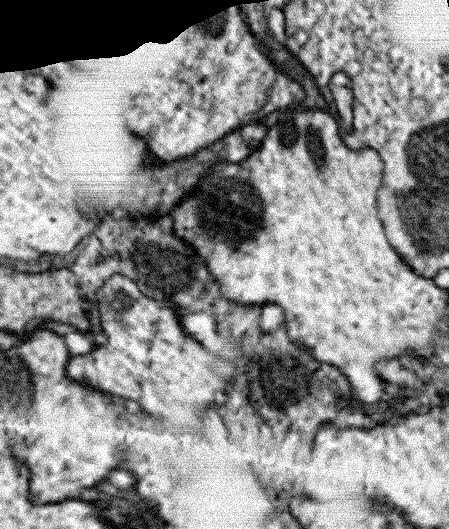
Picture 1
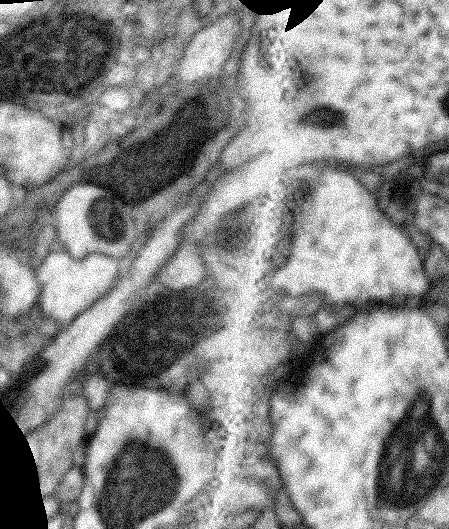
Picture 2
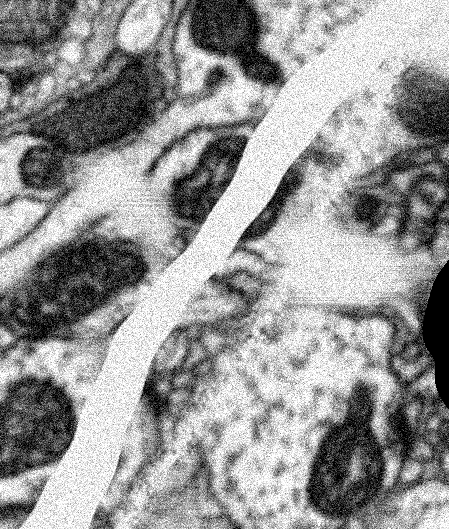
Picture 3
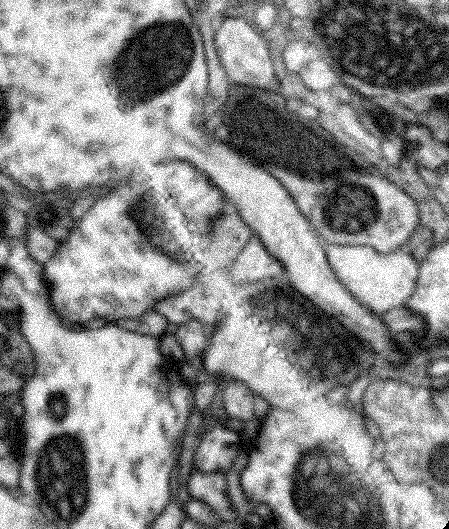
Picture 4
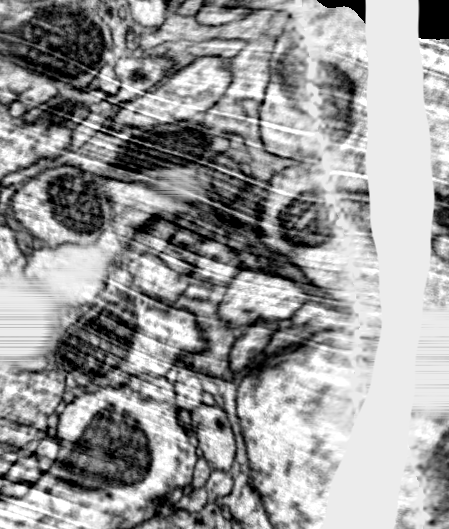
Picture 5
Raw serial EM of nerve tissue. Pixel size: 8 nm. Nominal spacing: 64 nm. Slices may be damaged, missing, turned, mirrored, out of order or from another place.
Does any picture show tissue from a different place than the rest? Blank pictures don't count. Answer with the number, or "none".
1

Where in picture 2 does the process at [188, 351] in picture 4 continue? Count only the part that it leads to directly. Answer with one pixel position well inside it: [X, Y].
[273, 320]

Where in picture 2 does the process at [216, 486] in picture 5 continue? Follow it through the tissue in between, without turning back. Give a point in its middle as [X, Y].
[240, 522]

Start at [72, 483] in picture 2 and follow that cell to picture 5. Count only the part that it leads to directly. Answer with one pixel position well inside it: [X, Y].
[46, 451]

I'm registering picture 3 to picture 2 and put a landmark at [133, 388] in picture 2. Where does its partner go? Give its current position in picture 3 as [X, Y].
[41, 333]

